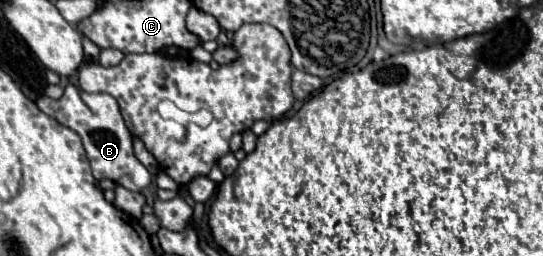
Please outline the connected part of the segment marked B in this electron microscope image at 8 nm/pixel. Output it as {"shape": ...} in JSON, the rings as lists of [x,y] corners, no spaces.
{"shape":[[[69,83],[61,99],[51,99],[47,95],[41,95],[37,97],[35,103],[45,115],[57,119],[61,125],[79,133],[95,179],[113,179],[117,185],[123,185],[129,191],[141,191],[151,185],[153,181],[151,173],[133,155],[131,133],[121,117],[115,97],[111,97],[109,93],[87,93]]]}

